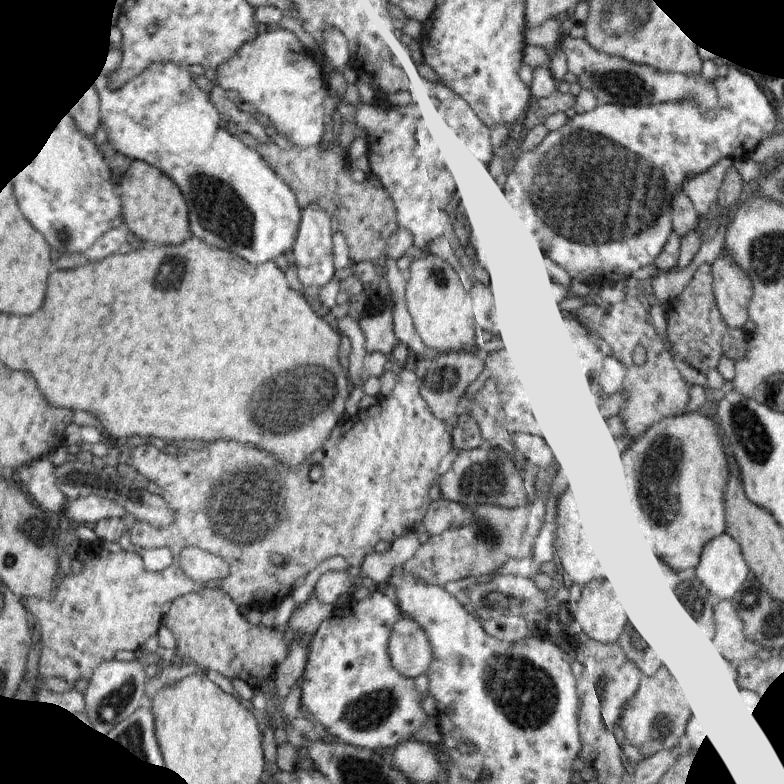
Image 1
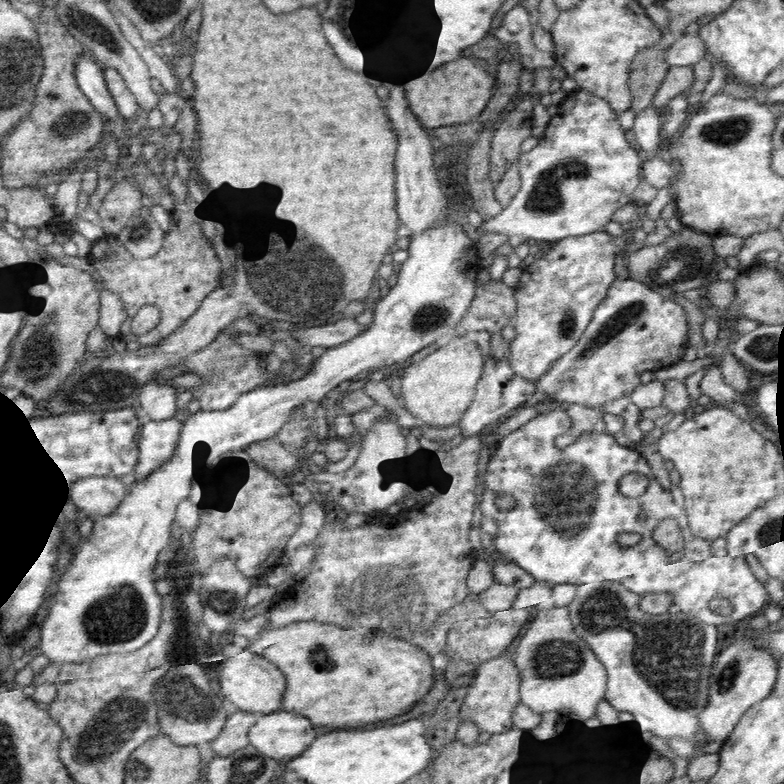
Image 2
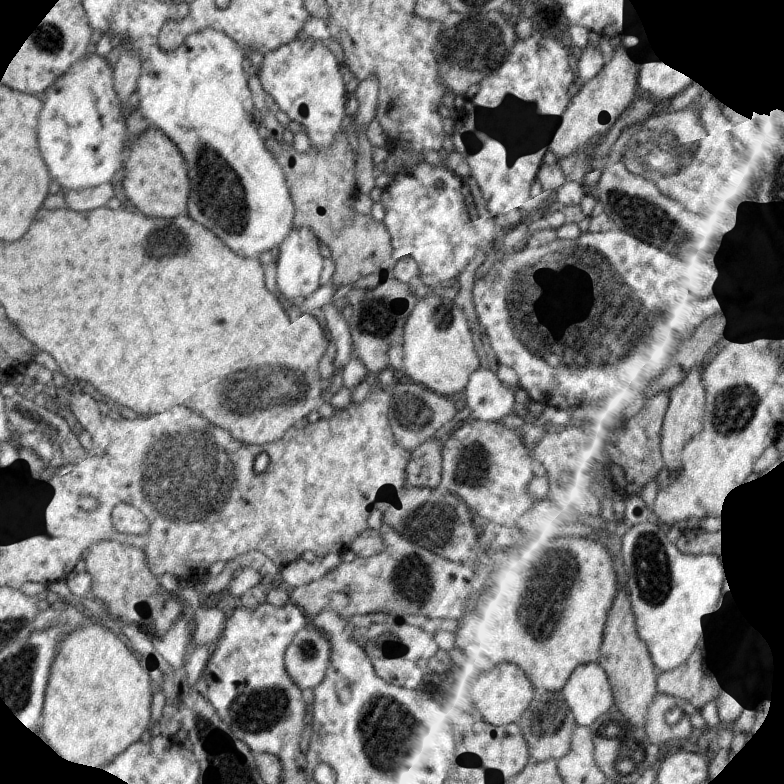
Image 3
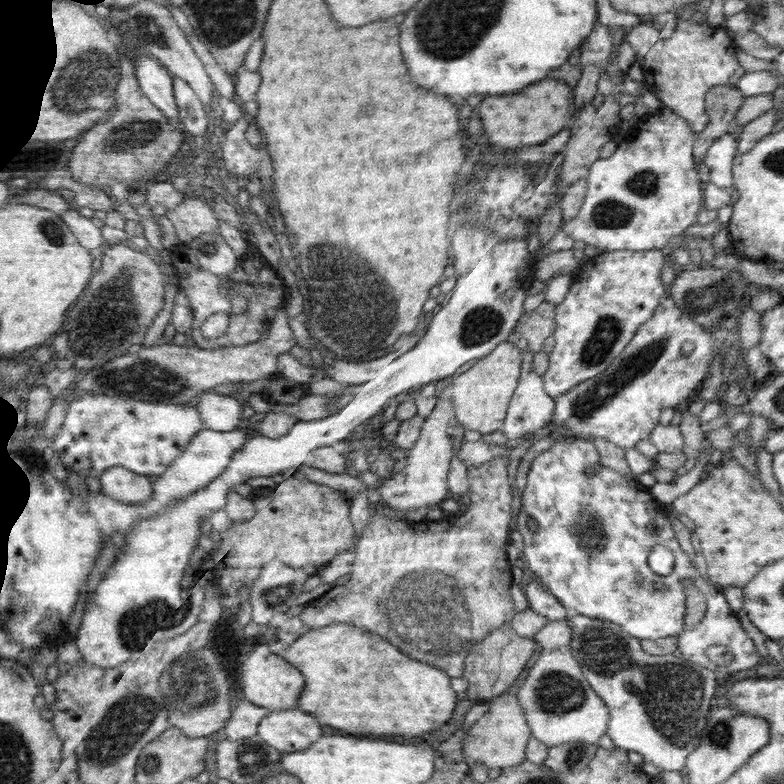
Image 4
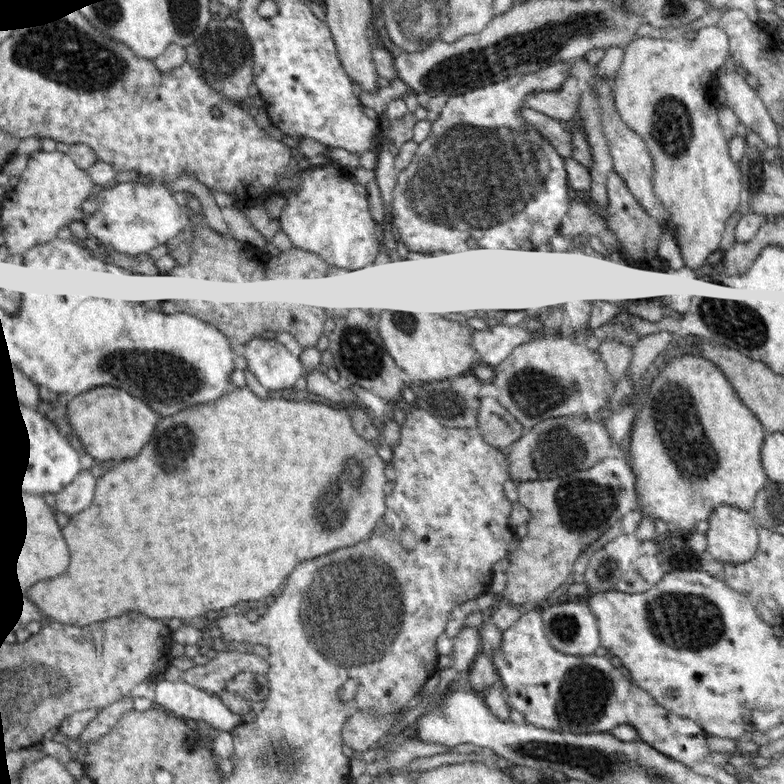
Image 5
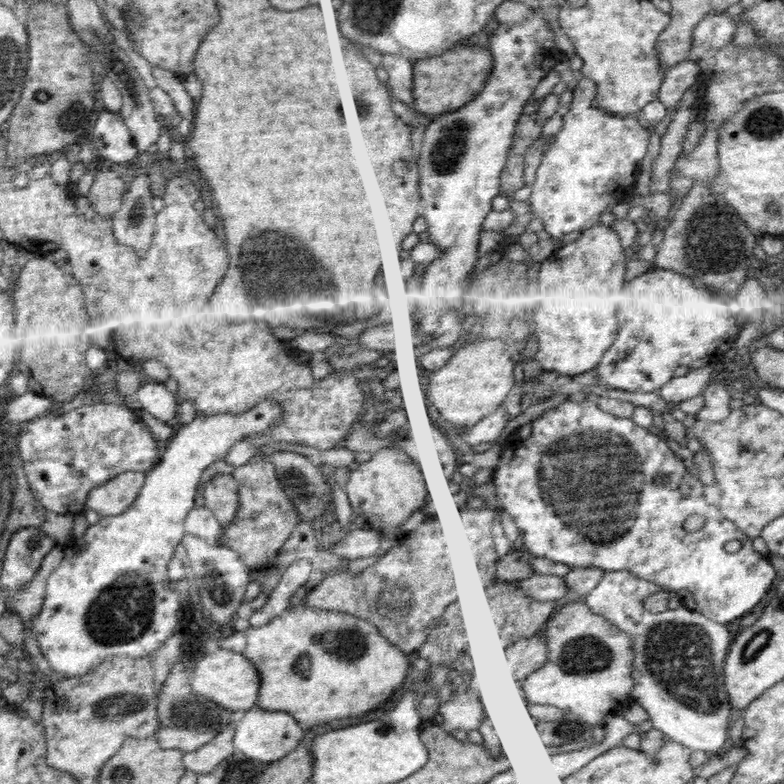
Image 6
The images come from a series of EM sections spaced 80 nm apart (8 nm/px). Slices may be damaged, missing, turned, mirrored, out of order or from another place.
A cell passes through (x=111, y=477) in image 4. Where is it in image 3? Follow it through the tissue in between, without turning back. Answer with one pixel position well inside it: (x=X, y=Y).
(x=310, y=654)

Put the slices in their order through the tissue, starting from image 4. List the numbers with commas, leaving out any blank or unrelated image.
4, 2, 6, 1, 3, 5

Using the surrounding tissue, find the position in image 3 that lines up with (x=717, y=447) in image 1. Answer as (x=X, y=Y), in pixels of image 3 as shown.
(x=616, y=578)

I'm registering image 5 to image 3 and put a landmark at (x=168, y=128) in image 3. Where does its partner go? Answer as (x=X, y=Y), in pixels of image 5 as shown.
(x=84, y=377)

